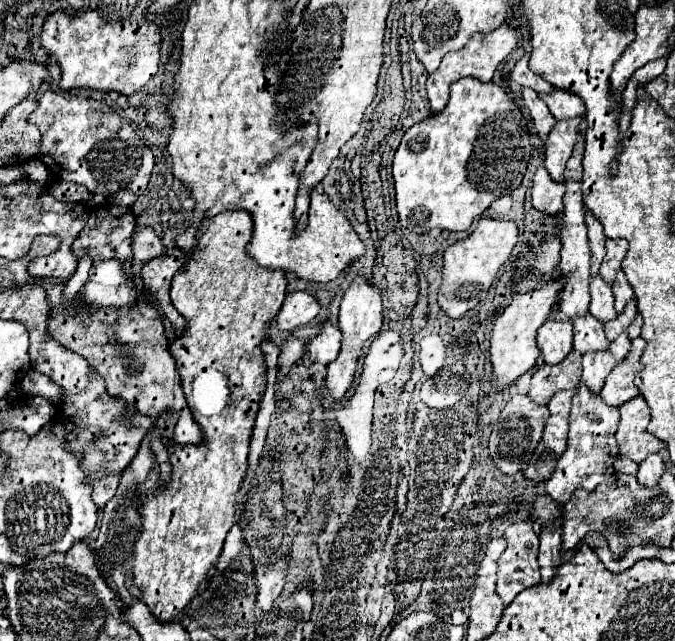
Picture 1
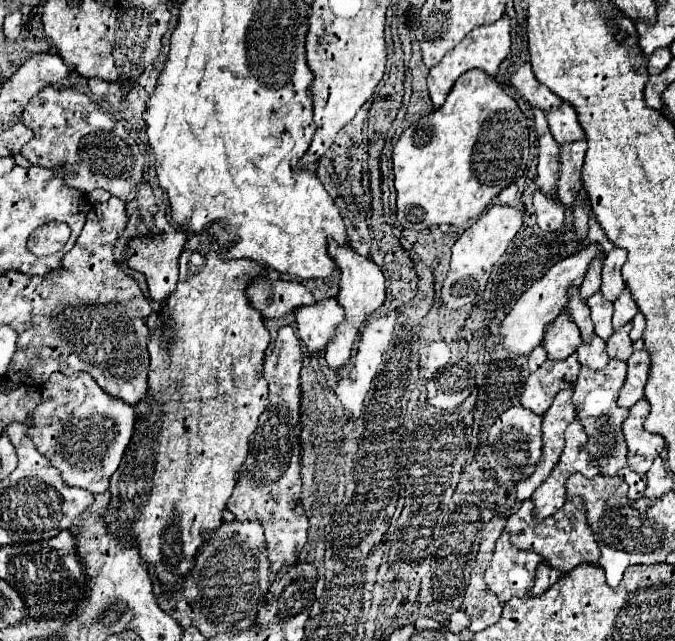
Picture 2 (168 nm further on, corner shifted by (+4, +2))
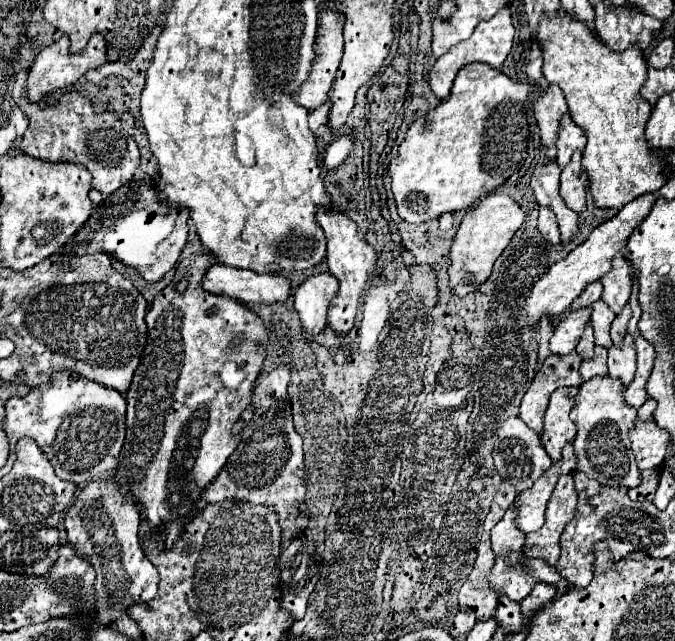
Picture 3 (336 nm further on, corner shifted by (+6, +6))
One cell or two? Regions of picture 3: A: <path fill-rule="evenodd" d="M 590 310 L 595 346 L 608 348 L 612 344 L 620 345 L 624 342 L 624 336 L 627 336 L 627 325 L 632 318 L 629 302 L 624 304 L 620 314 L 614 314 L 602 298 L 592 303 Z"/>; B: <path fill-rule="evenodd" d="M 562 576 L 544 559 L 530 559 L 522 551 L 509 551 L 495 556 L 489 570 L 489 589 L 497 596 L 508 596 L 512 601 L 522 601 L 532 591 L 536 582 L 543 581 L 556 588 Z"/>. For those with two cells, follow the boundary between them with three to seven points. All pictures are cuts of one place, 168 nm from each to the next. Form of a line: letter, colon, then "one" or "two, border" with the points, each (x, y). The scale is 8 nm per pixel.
A: two, border (616, 314), (609, 327), (609, 335), (613, 343)
B: one

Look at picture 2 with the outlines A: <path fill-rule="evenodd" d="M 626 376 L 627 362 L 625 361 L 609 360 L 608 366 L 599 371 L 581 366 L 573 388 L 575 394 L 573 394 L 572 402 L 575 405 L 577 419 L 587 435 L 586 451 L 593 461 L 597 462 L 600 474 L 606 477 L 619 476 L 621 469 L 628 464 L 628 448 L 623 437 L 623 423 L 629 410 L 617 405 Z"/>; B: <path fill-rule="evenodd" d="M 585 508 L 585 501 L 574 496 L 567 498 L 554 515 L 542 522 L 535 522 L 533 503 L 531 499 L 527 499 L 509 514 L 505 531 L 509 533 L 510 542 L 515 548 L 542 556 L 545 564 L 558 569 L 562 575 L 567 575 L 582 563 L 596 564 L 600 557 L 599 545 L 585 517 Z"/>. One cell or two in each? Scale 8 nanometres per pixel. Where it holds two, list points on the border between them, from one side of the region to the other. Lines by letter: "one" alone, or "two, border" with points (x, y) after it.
A: one
B: one

